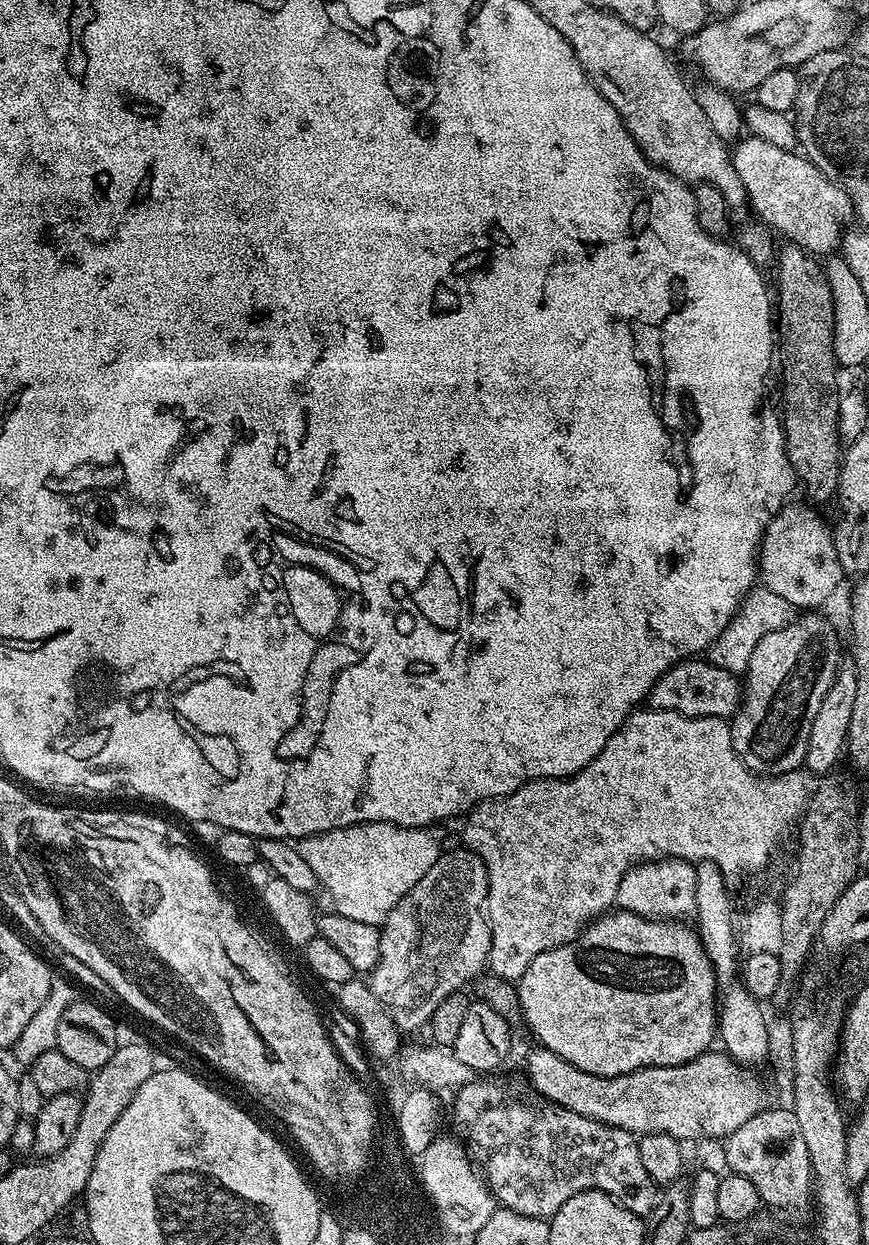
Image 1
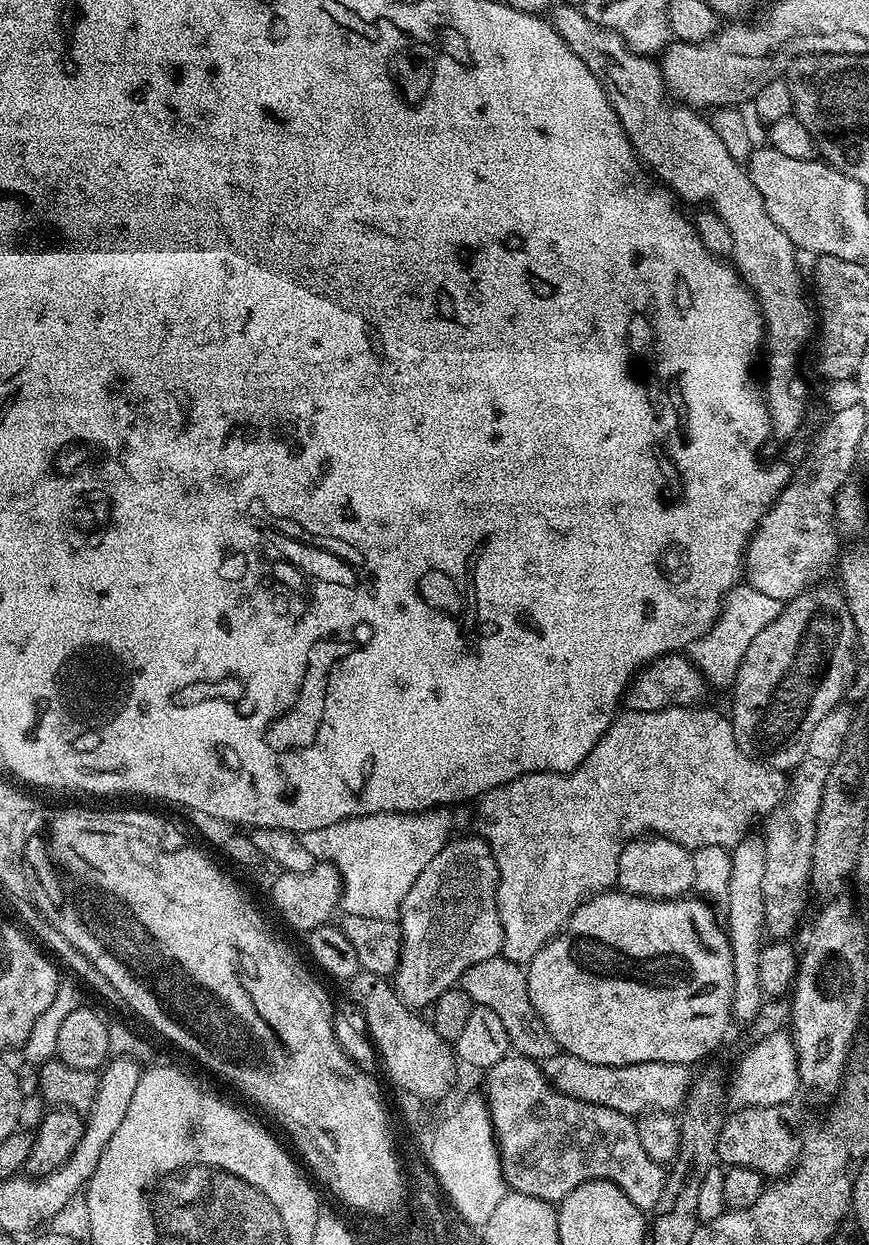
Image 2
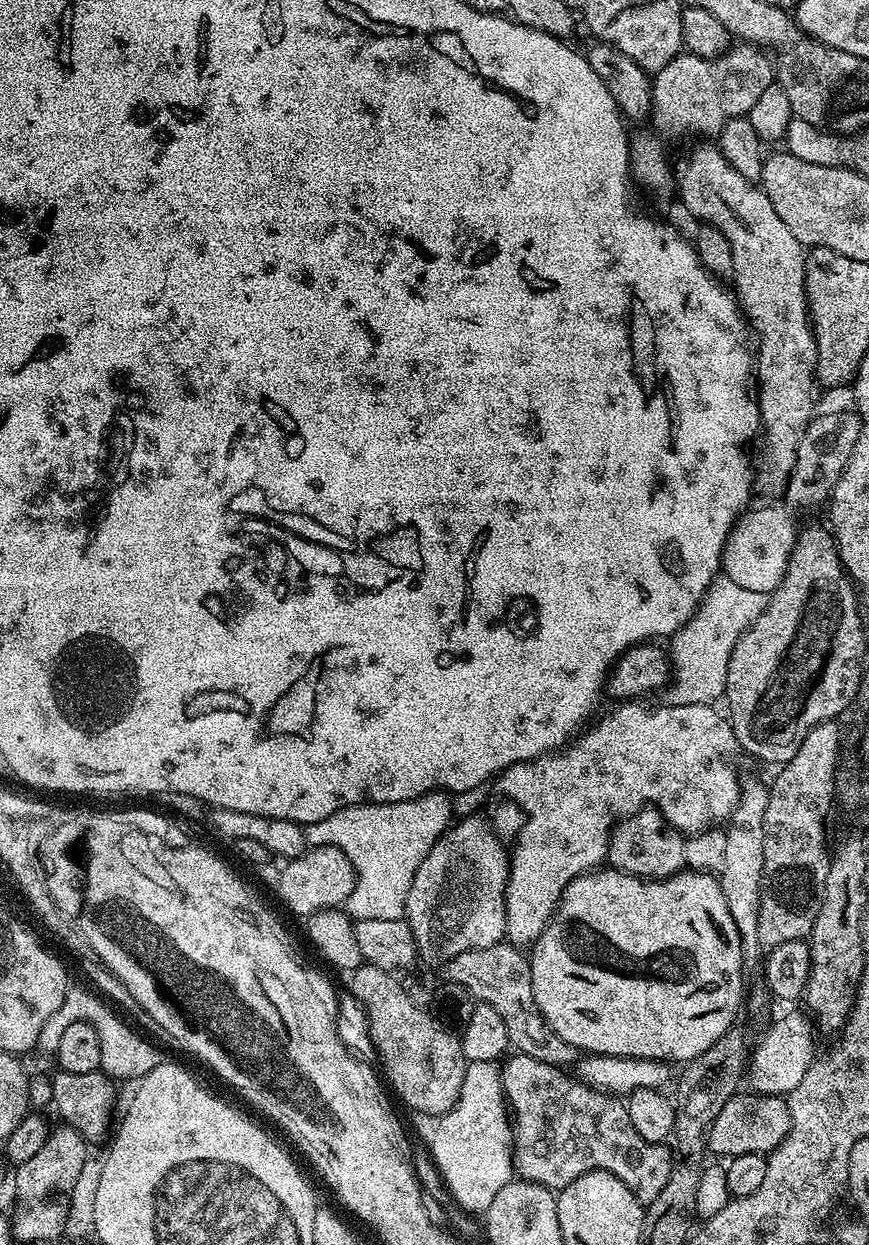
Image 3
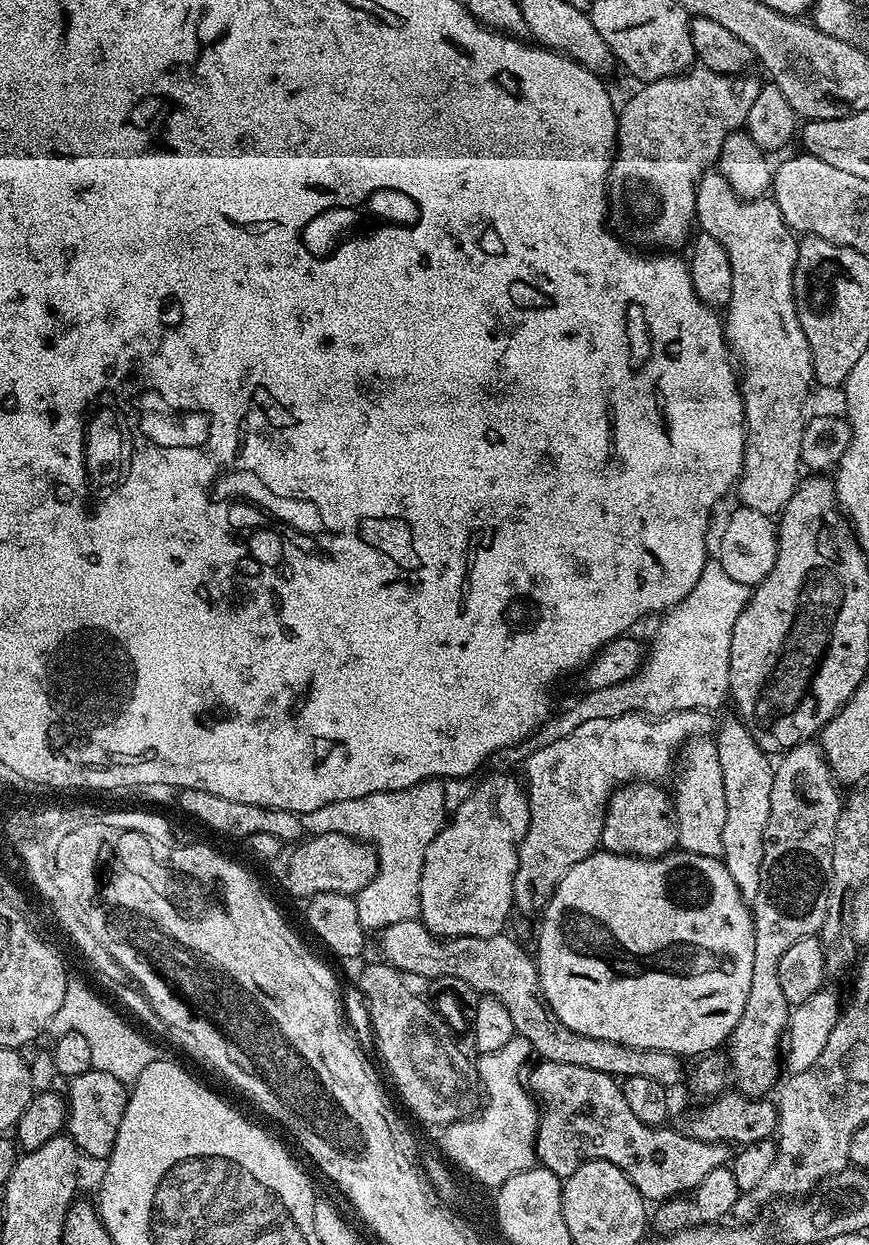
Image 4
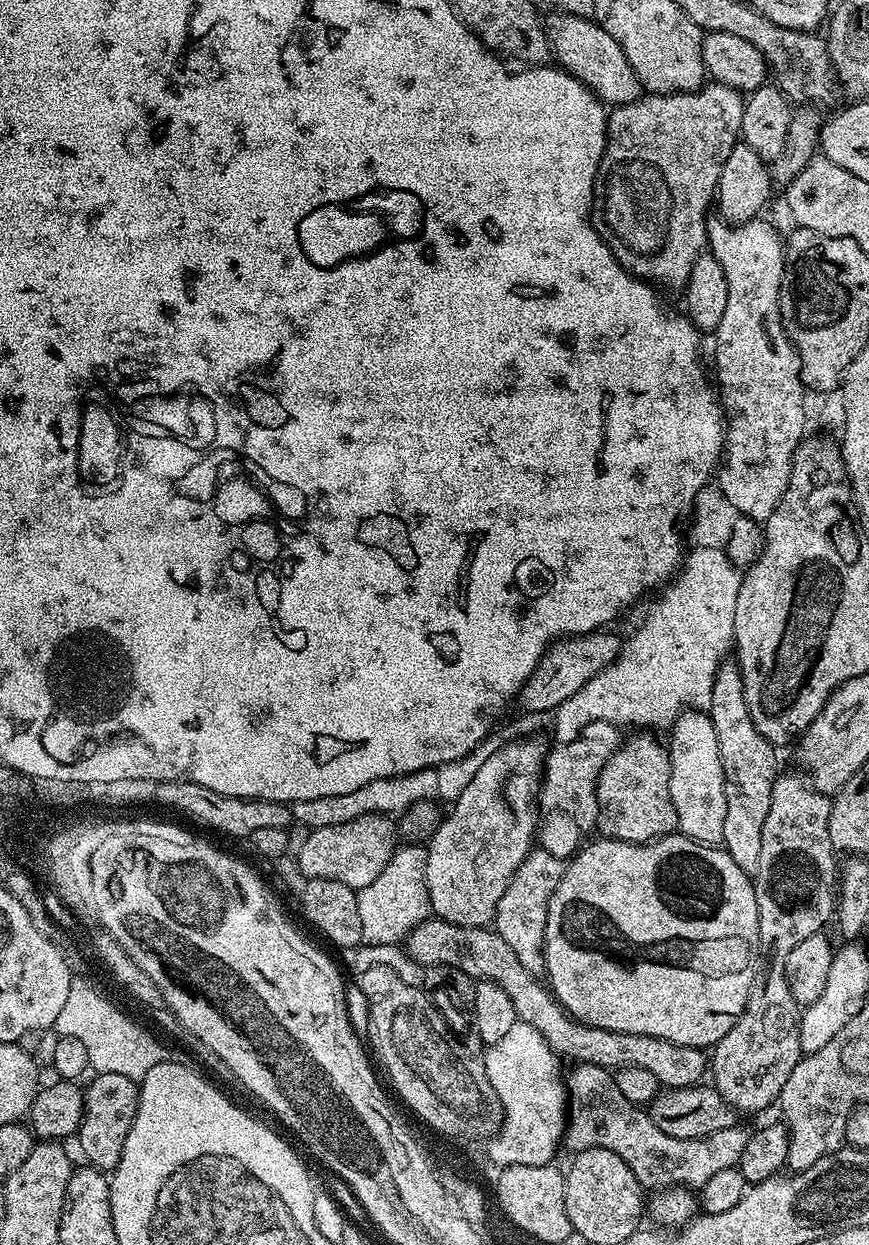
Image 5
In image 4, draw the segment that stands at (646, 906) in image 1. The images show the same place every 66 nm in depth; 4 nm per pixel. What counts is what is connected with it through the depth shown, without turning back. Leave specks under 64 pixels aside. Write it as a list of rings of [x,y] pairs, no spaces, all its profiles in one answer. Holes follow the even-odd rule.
[[[633,782],[612,793],[600,835],[600,848],[603,851],[655,860],[679,845],[680,827],[676,821],[676,806],[673,797],[669,793],[667,796],[660,787],[656,782]]]

